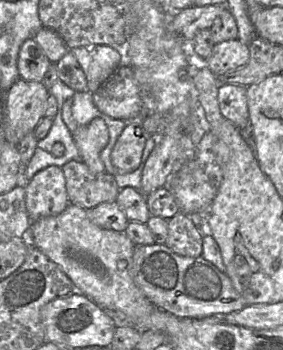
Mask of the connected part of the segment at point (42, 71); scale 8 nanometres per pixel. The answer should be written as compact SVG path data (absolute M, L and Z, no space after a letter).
M29 38L20 47L17 68L25 81L42 82L51 62L34 39Z

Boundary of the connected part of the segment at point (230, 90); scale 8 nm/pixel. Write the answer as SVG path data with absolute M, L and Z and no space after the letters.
M223 84L218 87L221 114L240 129L249 126L246 88L238 84Z

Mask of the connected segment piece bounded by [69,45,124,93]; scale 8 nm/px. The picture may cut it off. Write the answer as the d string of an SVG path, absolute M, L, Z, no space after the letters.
M92 45L69 50L81 66L88 92L94 93L124 62L124 51L107 45Z

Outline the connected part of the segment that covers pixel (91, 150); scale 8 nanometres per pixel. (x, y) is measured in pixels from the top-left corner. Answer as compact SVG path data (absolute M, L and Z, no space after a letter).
M73 97L63 103L62 118L71 131L79 152L79 159L84 162L92 173L105 172L100 153L108 143L109 135L105 122L95 118L89 124L79 126L72 117Z

